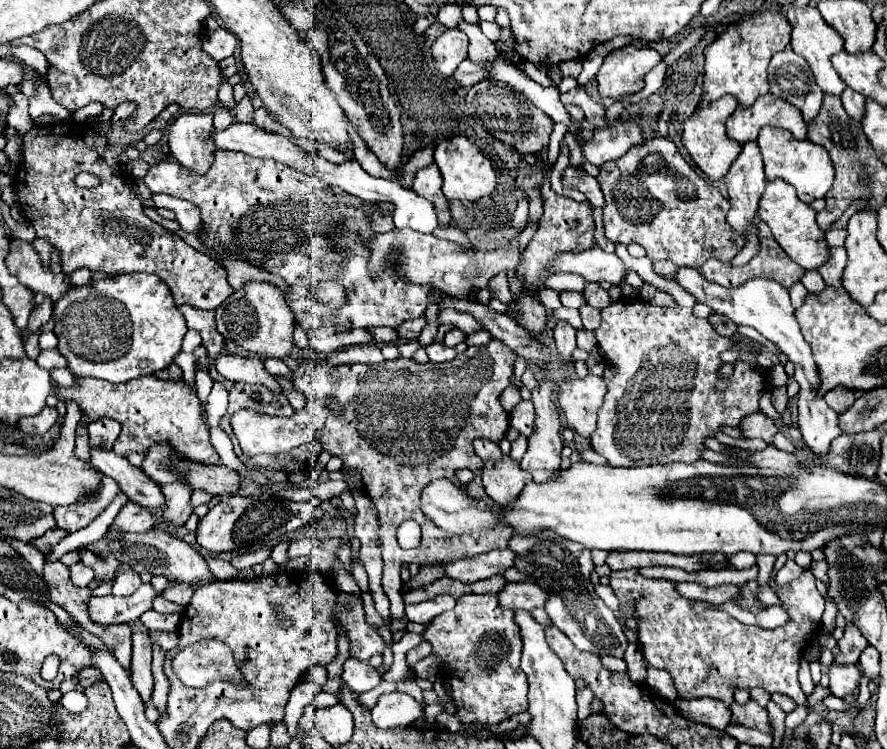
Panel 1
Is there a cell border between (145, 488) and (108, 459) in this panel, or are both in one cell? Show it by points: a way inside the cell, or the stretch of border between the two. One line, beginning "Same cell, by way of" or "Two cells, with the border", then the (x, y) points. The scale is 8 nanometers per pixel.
Same cell, by way of (127, 473)

